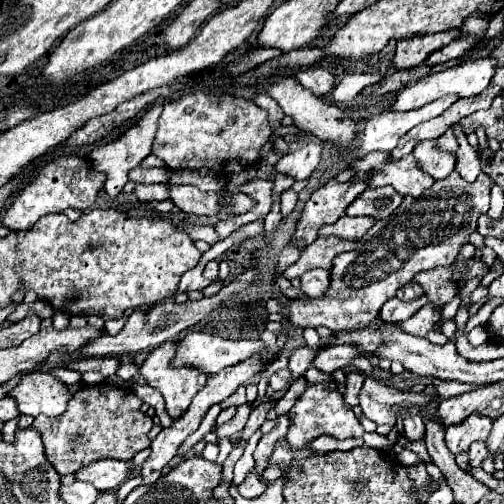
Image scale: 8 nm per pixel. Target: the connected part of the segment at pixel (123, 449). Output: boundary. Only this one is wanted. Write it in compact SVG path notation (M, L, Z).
M84 385L70 401L64 415L56 419L36 417L34 427L42 435L46 459L58 475L76 473L98 459L130 461L138 451L150 447L148 431L152 419L140 411L142 399L132 389L118 389L112 385Z

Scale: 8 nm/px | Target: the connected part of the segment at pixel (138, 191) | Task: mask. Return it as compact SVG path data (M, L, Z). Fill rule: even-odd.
M136 185L134 189L134 195L140 203L146 203L146 201L162 201L166 199L168 191L164 185Z

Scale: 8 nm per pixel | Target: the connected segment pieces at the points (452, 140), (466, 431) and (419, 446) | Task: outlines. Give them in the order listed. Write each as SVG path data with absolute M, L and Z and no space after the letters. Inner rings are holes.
M452 127L442 135L442 137L438 137L438 147L442 149L442 151L450 151L450 153L456 153L456 149L458 149L458 143L456 143L456 137L454 137L454 133L452 133Z
M472 415L462 425L454 425L446 429L446 445L454 455L464 453L474 441L486 441L490 429L492 429L490 417Z
M398 434L397 443L399 443L402 447L415 452L422 461L426 463L433 462L428 455L424 440L410 441L404 434Z

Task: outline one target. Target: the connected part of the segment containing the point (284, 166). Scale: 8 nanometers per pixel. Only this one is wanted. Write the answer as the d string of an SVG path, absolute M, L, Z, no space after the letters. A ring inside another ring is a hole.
M312 141L308 145L304 145L298 151L292 151L288 155L284 155L278 163L276 169L280 173L288 173L292 175L296 181L308 179L310 173L318 167L320 163L320 153L322 153L322 145L318 141Z

